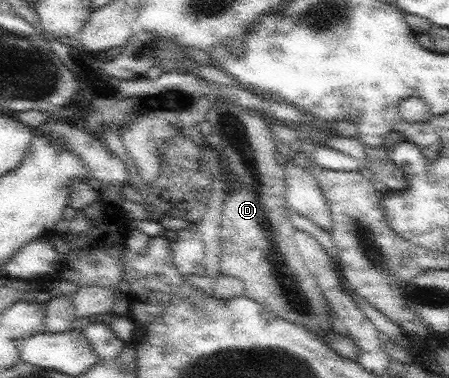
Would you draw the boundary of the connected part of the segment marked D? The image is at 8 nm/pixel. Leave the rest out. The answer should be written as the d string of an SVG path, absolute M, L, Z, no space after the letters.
M222 96L218 98L217 104L212 104L212 108L207 114L207 120L216 133L222 137L220 144L224 150L223 155L226 157L231 173L237 177L237 181L242 185L241 188L229 192L223 205L219 234L220 272L222 275L240 278L240 281L244 282L243 295L267 306L280 318L303 324L309 331L316 332L316 334L320 330L322 332L330 330L330 314L328 312L330 312L331 305L322 293L316 277L304 262L296 246L296 239L294 239L297 229L289 218L289 204L287 203L285 186L286 174L278 162L278 142L271 129L272 120L260 110L254 110L248 106L238 106L232 100L222 102Z

